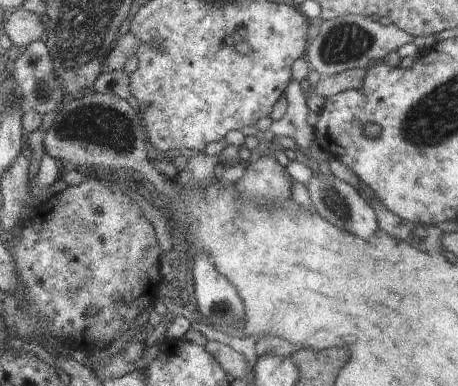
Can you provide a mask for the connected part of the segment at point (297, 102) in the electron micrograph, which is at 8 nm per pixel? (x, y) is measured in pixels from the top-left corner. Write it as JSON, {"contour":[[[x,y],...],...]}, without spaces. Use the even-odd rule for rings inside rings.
{"contour":[[[294,77],[288,82],[284,95],[288,101],[287,110],[280,120],[269,126],[269,131],[274,139],[280,136],[290,138],[306,151],[315,140],[315,136],[313,127],[306,121],[310,112],[306,105],[306,97],[302,95],[300,83]]]}

